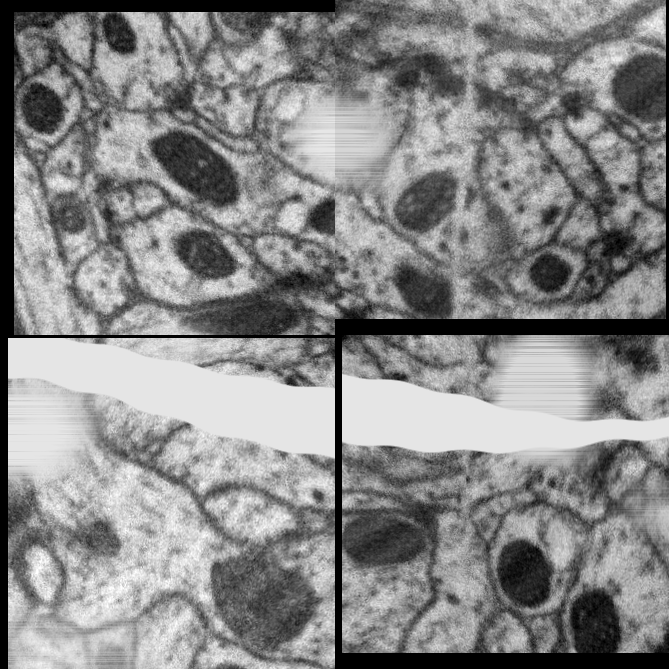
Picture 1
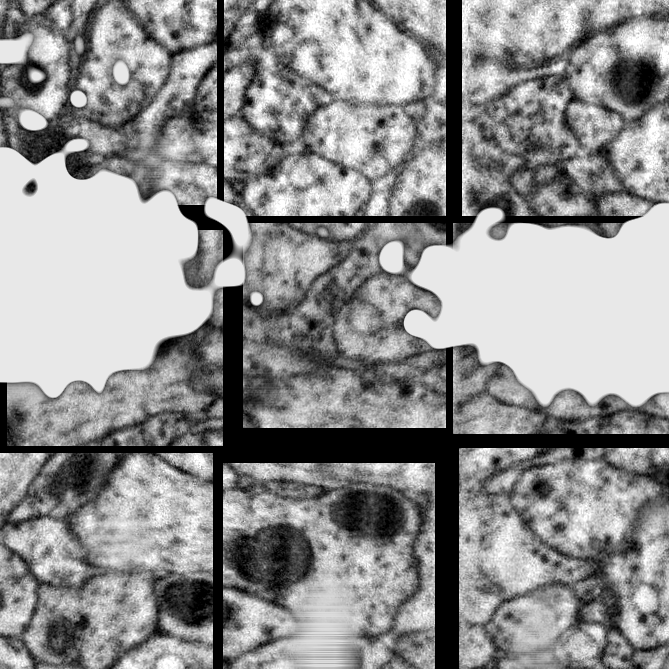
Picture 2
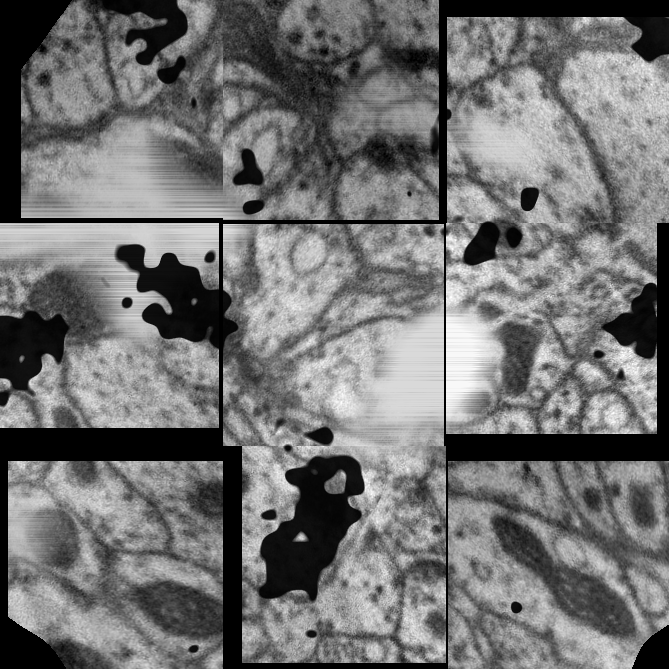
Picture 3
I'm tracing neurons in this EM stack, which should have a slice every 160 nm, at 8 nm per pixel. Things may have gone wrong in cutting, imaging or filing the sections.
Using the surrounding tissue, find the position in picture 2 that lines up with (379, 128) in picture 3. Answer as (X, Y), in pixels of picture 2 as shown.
(237, 144)

